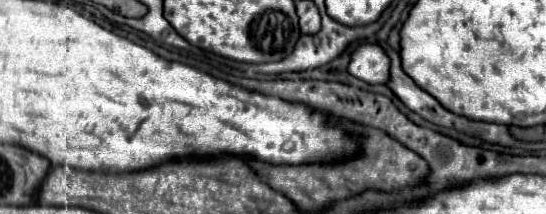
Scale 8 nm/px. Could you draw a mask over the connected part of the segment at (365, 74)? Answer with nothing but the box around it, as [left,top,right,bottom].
[348,44,390,84]

